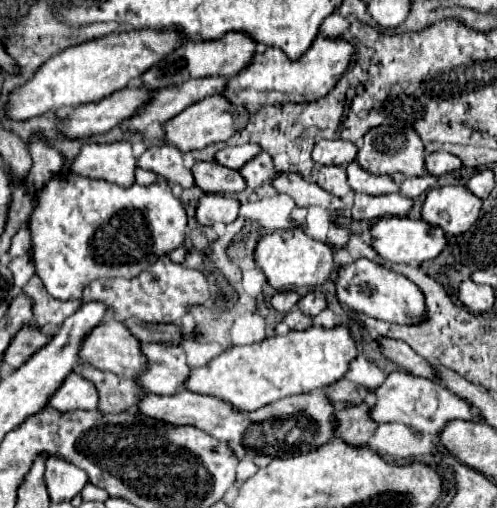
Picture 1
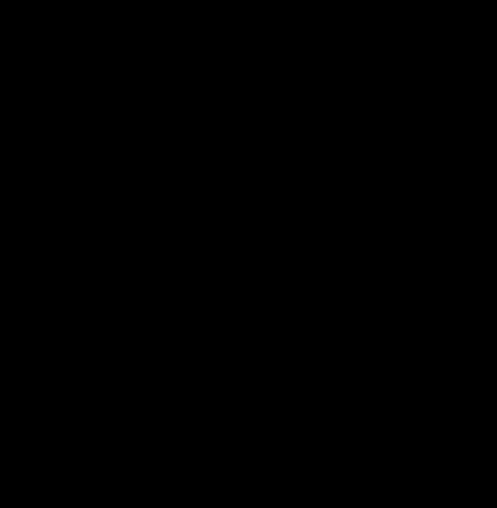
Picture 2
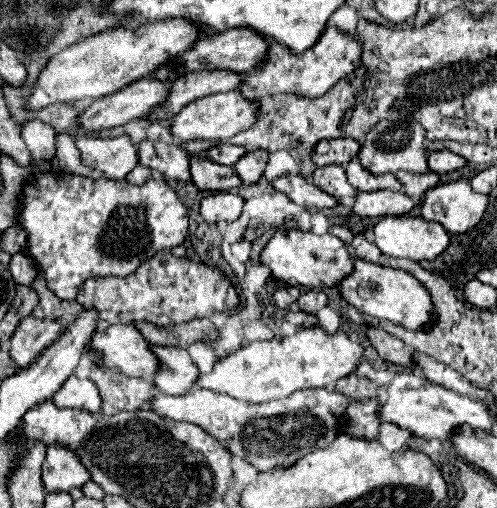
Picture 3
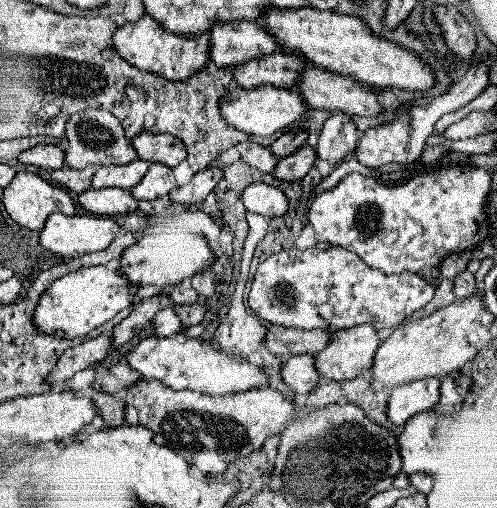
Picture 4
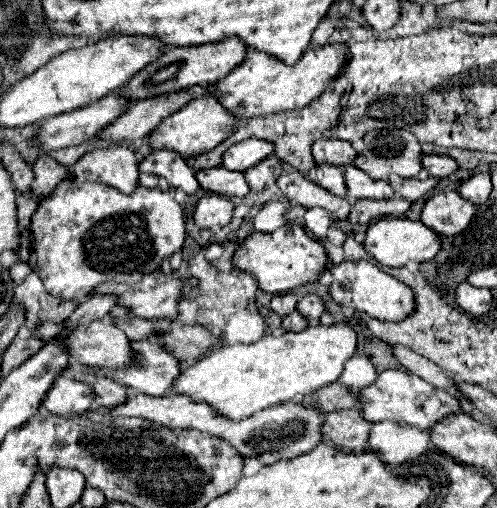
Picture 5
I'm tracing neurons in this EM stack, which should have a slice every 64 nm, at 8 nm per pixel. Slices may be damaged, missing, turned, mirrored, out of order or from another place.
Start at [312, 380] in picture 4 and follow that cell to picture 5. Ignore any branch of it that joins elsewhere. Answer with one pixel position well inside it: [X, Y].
[155, 369]

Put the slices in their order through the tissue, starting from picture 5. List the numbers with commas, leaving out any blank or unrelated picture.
5, 1, 3, 4

